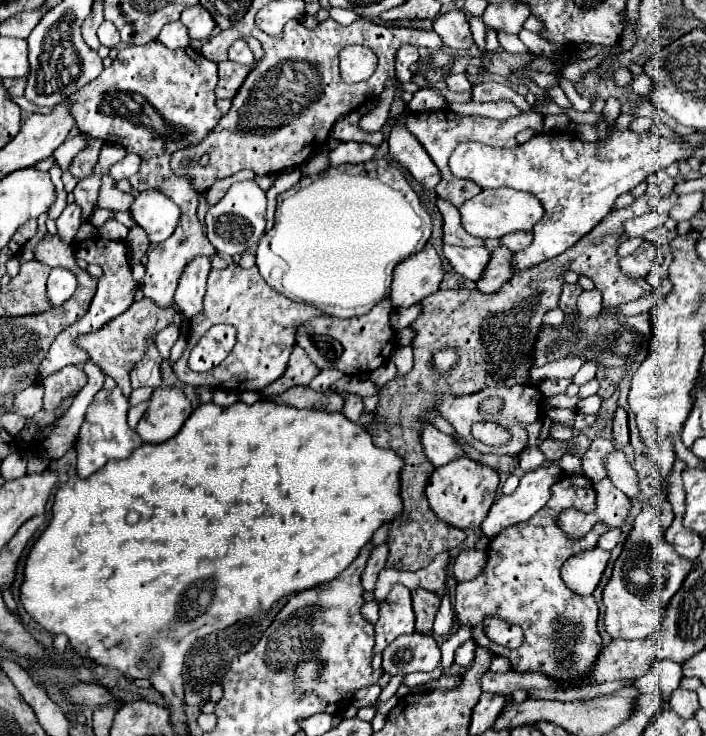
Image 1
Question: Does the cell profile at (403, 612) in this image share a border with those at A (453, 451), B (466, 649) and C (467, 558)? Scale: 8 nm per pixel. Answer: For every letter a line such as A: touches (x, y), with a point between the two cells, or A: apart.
A: apart
B: apart
C: apart

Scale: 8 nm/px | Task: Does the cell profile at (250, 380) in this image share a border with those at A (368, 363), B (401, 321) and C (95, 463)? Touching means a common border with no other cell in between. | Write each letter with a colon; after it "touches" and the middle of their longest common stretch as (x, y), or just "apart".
A: touches (302, 323)
B: apart
C: apart

